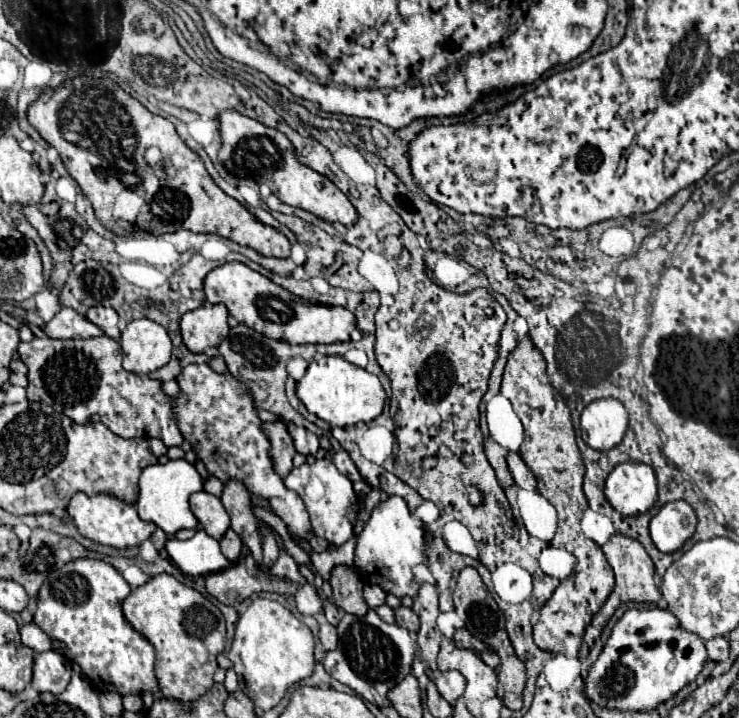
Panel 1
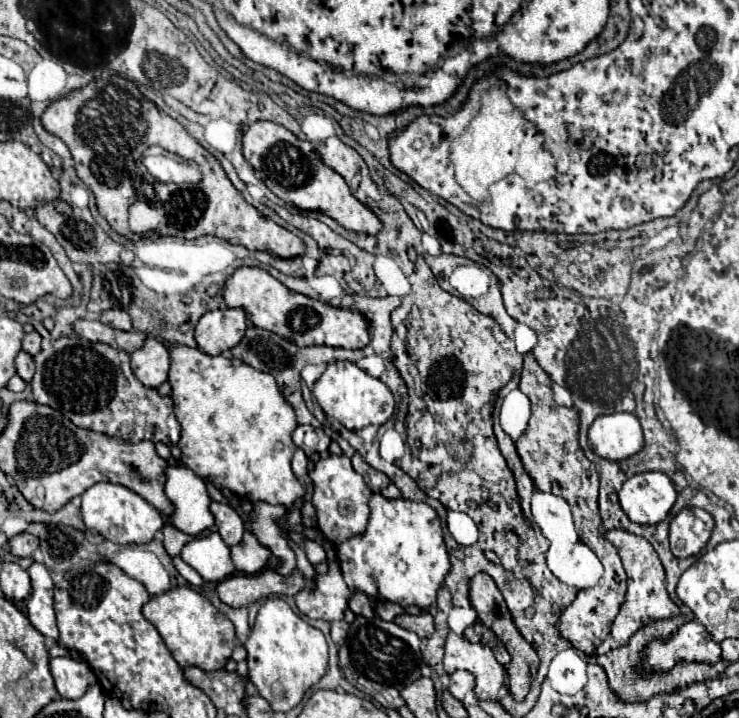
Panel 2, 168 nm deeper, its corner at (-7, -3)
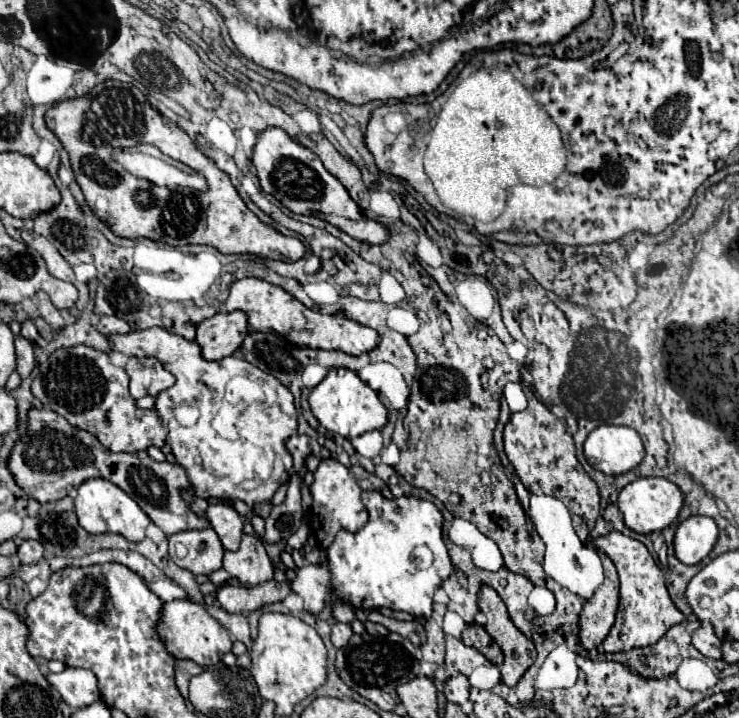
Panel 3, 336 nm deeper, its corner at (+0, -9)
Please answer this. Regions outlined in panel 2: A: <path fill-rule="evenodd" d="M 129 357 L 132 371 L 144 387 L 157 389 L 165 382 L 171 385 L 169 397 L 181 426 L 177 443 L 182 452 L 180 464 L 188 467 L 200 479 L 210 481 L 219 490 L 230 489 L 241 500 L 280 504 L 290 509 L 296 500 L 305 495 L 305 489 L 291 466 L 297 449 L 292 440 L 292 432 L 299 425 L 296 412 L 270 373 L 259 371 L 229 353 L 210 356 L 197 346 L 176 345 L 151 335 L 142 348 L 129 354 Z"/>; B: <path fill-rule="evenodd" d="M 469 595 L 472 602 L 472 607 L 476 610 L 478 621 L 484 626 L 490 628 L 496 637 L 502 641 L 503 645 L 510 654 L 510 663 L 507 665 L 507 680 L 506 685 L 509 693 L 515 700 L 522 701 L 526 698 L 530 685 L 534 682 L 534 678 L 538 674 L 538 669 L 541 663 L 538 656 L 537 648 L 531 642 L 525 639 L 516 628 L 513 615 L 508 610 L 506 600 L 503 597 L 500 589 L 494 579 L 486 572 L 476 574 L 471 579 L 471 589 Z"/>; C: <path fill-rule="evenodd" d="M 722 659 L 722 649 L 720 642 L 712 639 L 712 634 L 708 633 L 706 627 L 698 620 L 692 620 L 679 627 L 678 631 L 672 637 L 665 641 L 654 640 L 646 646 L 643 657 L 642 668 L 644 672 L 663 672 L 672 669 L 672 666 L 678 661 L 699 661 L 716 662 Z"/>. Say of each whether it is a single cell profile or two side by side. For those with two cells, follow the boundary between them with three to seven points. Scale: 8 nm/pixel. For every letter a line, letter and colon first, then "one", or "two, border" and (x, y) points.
A: two, border (157, 339), (165, 346), (169, 353), (168, 381)
B: one
C: one

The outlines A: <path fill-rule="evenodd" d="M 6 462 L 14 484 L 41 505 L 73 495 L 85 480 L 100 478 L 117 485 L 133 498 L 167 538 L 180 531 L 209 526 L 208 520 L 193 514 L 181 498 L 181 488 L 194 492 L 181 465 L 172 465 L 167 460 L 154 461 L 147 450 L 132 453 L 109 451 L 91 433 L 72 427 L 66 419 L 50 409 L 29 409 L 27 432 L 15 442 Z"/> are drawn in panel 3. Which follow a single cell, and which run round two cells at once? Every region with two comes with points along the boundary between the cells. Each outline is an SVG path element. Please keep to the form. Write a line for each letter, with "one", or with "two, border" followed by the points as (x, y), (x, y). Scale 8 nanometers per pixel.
A: one

